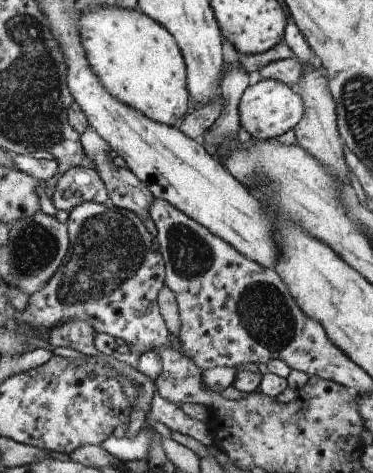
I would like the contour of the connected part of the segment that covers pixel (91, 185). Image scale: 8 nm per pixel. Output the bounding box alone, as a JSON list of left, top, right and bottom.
[51,167,110,211]

